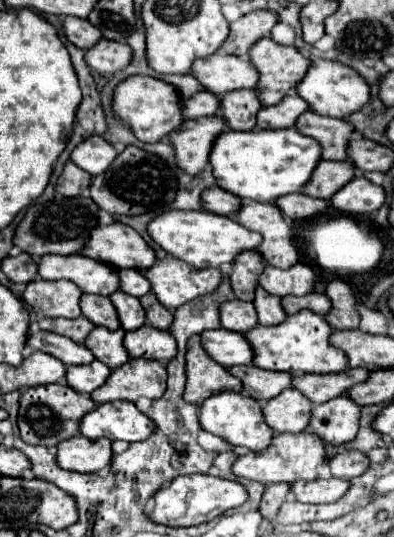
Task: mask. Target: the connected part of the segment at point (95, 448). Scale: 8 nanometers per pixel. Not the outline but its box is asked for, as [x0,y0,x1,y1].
[56,437,112,473]

